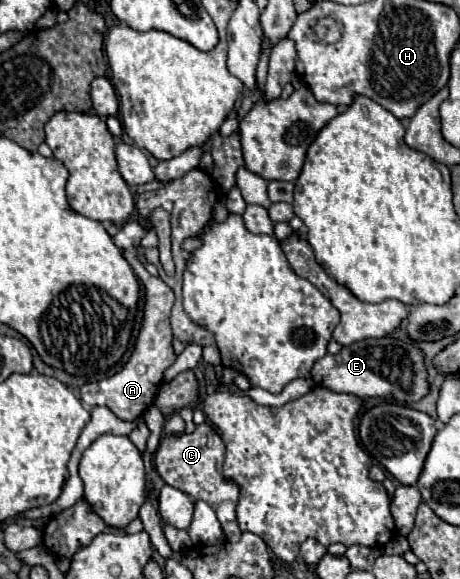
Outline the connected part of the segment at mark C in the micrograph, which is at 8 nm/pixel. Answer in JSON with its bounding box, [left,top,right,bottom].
[155,424,241,542]

